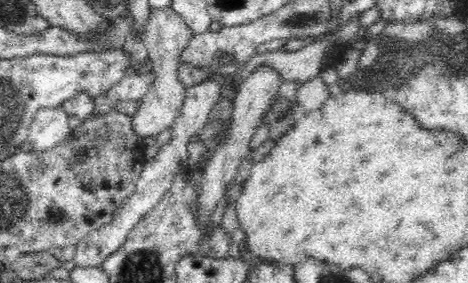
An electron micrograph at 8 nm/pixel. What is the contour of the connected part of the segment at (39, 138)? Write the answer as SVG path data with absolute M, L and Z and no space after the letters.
M62 107L38 110L31 123L28 140L33 151L51 150L64 142L72 129L69 114Z

